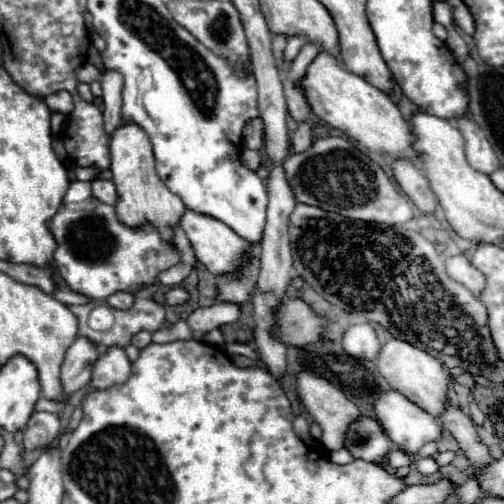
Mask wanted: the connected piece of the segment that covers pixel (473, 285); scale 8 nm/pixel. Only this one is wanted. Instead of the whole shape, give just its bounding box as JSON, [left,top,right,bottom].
[445,254,485,298]

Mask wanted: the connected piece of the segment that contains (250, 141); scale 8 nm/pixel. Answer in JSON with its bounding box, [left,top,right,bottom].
[243,120,263,146]

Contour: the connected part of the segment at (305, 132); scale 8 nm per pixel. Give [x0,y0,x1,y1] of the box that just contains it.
[291,124,313,154]

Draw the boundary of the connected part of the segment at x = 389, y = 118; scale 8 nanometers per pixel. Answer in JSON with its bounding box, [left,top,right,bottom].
[301,52,419,160]

